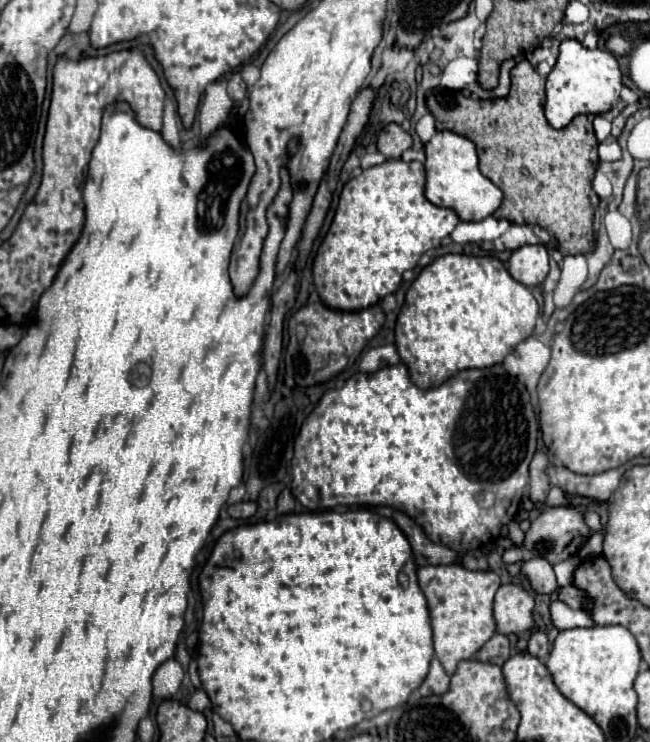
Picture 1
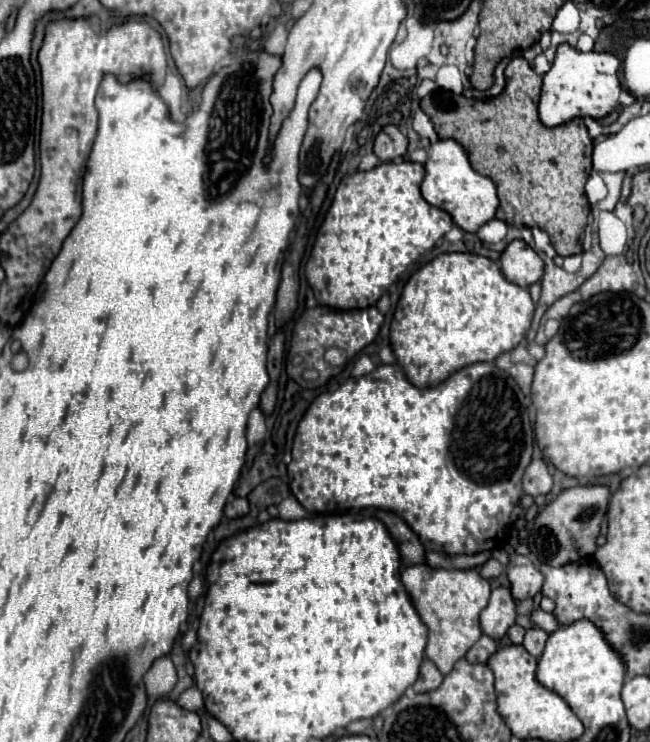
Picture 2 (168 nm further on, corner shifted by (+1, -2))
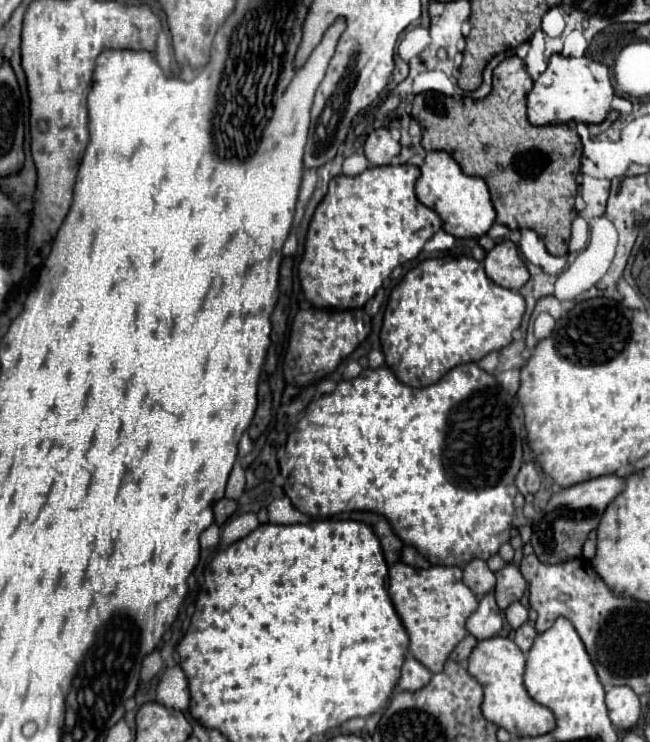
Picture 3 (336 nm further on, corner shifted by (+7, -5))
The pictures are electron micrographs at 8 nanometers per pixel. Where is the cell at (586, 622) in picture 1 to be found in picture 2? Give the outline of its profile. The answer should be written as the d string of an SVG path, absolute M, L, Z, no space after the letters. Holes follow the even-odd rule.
M538 608L538 610L532 610L532 614L530 614L530 620L532 620L532 622L538 626L538 628L546 630L548 634L552 634L552 632L558 628L558 622L556 622L554 614L542 612L540 608Z

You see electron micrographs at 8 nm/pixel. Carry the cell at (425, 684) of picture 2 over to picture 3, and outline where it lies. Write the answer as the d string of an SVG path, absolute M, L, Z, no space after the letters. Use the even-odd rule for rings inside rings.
M408 655L402 665L402 677L398 681L398 687L404 691L416 691L428 685L430 679L432 679L432 673L418 659Z

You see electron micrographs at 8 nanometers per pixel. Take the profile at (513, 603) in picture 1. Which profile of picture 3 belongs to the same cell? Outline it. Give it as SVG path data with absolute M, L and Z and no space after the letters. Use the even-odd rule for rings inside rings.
M486 593L480 603L478 603L478 609L468 617L466 621L466 629L478 639L490 639L494 635L500 633L502 629L502 623L504 623L504 617L502 617L502 611L494 599L494 593Z

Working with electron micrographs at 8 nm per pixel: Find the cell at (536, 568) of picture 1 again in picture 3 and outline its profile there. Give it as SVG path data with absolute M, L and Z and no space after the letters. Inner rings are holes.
M506 563L500 571L496 571L496 601L500 609L506 609L510 603L520 601L528 591L528 581L522 577L520 569L514 563Z

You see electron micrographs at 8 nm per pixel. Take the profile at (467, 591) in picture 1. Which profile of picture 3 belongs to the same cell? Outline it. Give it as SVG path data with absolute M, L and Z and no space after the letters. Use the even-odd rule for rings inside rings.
M406 563L390 567L390 599L410 635L410 653L432 673L440 673L448 655L466 637L466 619L476 611L478 599L464 585L460 567L416 569Z

